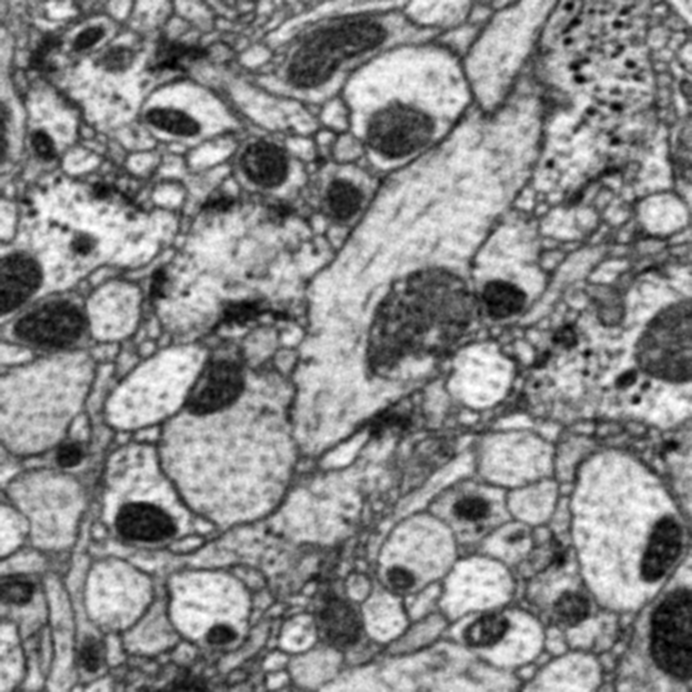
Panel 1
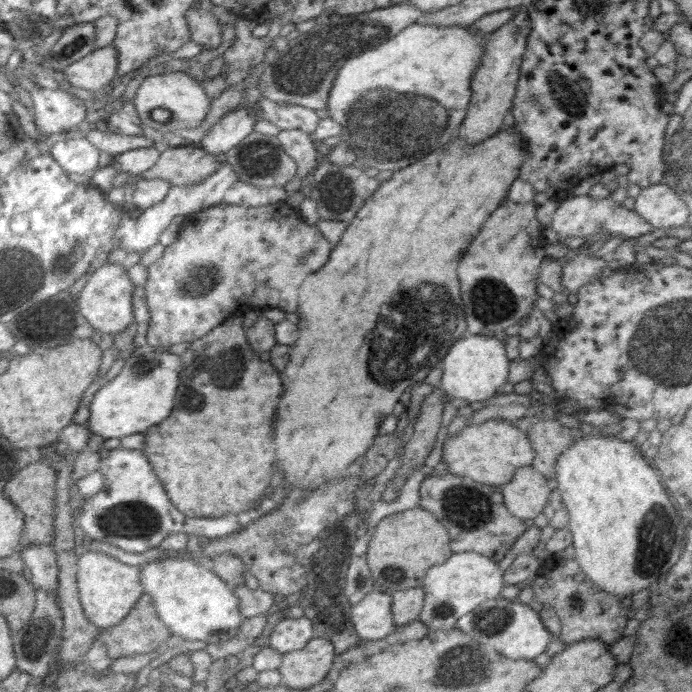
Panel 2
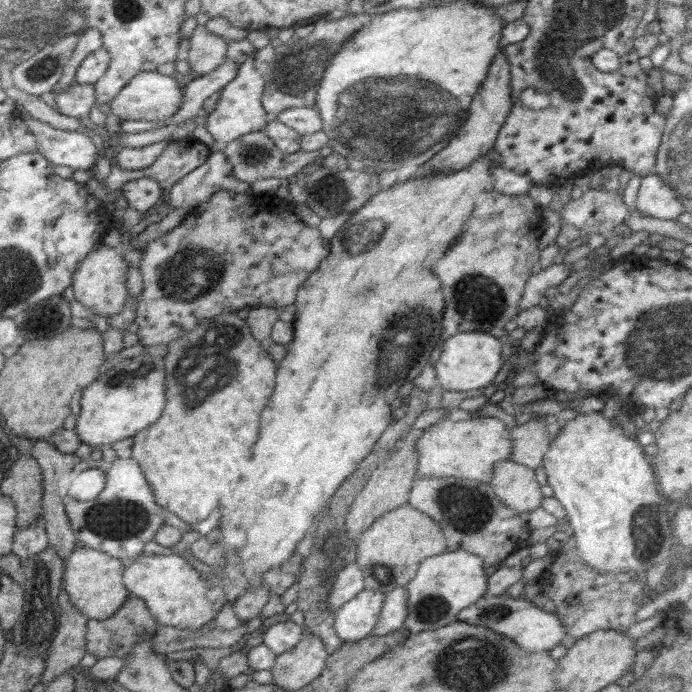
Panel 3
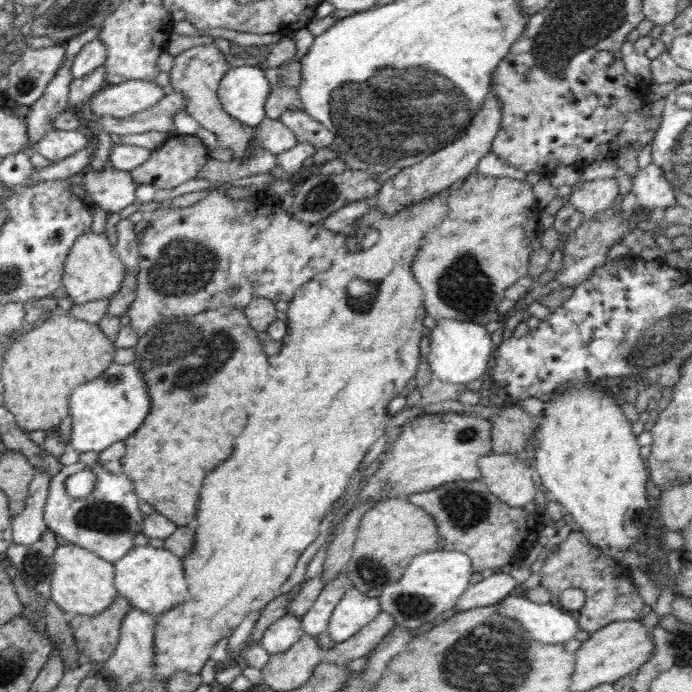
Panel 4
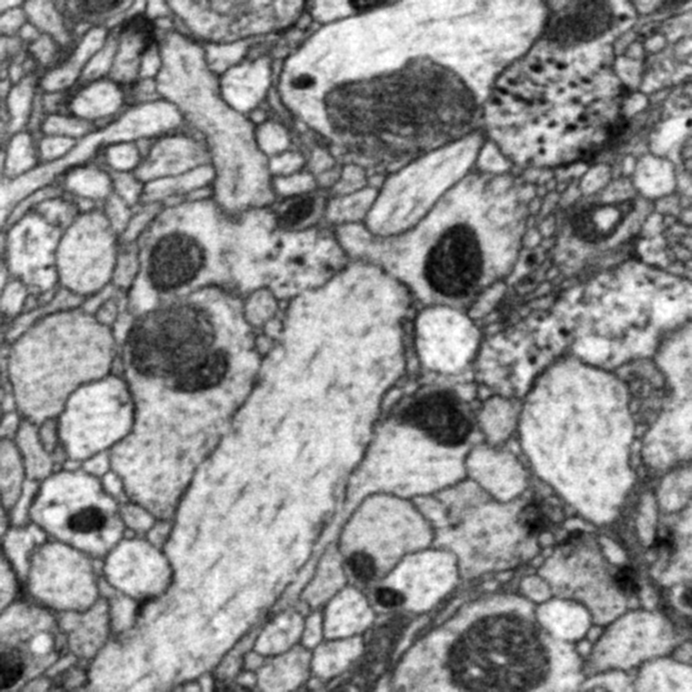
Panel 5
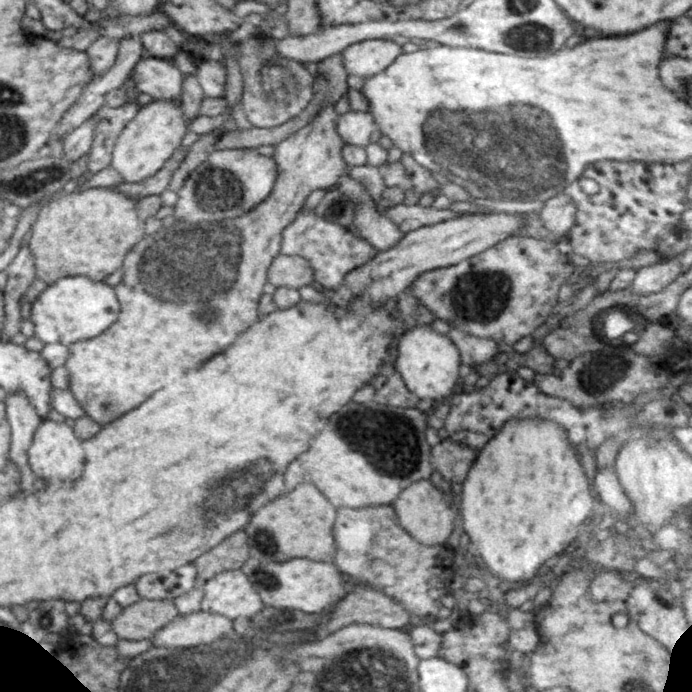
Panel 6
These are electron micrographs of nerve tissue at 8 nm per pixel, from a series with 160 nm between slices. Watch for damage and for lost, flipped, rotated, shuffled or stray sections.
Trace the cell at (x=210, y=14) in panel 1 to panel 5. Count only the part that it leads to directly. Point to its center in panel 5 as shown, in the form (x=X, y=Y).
(x=244, y=182)

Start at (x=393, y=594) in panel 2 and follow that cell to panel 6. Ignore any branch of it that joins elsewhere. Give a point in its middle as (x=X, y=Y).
(x=199, y=629)

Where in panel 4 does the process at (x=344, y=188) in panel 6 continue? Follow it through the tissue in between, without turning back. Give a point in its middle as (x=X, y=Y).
(x=465, y=264)

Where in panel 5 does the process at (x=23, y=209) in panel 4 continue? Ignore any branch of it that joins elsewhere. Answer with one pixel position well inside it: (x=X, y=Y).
(x=31, y=246)

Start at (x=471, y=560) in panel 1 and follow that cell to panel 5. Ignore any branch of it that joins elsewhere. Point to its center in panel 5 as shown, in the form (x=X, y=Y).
(x=419, y=583)

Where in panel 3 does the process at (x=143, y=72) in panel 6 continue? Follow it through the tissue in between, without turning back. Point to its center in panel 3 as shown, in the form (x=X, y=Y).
(x=142, y=194)

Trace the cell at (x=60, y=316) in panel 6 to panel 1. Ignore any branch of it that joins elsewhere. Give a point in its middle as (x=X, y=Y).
(x=158, y=387)

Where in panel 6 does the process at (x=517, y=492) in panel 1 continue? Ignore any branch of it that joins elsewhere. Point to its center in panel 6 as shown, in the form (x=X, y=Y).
(x=426, y=513)

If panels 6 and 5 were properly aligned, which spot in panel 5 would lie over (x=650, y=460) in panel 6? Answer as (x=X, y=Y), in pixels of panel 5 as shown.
(x=670, y=326)

